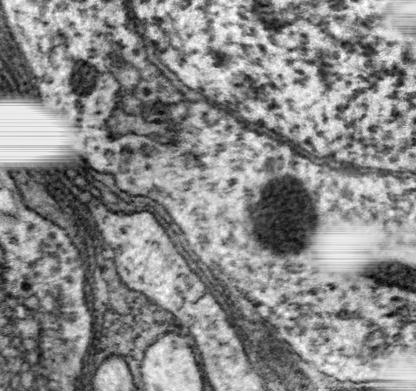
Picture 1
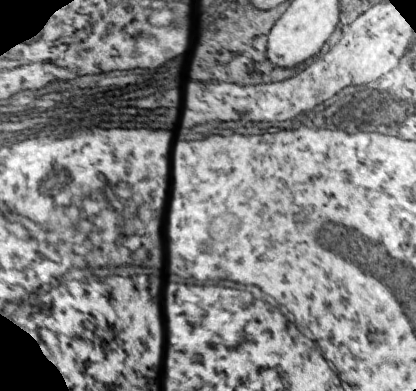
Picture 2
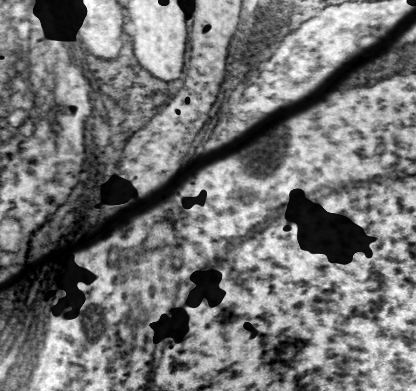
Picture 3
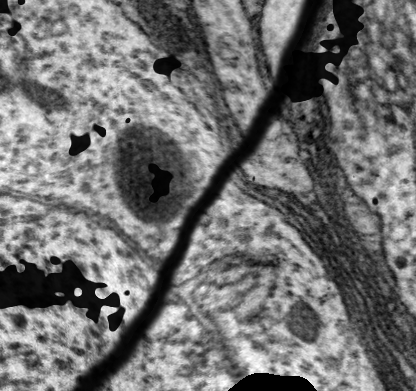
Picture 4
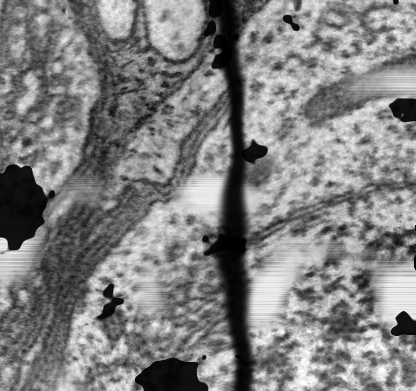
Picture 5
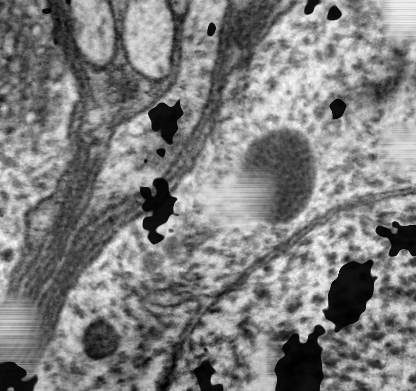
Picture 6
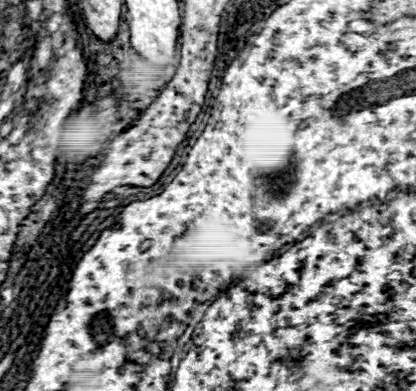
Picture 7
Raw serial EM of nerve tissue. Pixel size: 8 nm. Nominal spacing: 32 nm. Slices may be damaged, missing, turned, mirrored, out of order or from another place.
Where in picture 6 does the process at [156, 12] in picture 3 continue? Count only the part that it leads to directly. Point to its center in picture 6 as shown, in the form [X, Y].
[148, 37]

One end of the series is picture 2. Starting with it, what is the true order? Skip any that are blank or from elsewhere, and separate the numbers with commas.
2, 5, 7, 3, 1, 4, 6

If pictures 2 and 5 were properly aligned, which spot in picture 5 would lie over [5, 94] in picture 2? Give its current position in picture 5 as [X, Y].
[5, 299]

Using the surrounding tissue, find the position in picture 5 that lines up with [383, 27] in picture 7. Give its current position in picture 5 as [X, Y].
[359, 19]

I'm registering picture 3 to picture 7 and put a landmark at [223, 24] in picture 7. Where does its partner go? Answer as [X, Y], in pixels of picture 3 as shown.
[231, 47]

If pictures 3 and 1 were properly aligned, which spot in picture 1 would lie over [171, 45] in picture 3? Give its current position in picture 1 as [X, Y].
[181, 372]

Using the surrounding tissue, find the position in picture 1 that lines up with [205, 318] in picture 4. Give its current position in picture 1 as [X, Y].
[163, 71]

